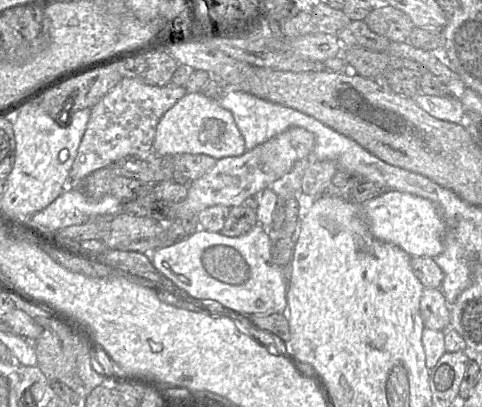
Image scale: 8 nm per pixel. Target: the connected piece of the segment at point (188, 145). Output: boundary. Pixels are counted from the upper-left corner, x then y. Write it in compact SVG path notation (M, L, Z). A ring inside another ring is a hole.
M187 93L161 118L157 125L153 152L162 157L178 154L204 154L216 160L240 156L246 151L243 136L232 113L217 100L202 93Z

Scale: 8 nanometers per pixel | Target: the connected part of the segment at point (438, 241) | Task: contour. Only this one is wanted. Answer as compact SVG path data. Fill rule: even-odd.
M384 191L362 204L372 235L394 244L410 256L434 258L444 250L446 227L437 207L428 199L399 191Z

